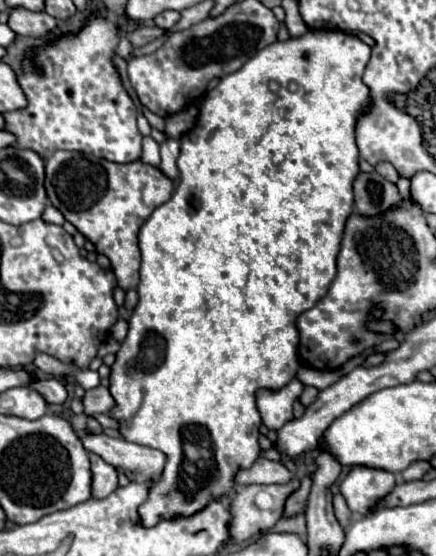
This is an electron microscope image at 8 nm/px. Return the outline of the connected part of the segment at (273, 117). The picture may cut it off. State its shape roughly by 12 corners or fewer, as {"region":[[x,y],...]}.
{"region":[[275,41],[181,177],[79,151],[45,191],[139,303],[143,527],[227,499],[257,391],[335,277],[369,55]]}

